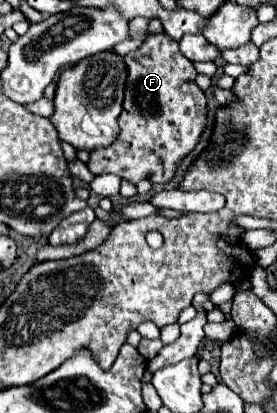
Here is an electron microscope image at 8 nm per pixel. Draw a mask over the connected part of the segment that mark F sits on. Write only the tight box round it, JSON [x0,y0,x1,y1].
[88,34,206,184]

